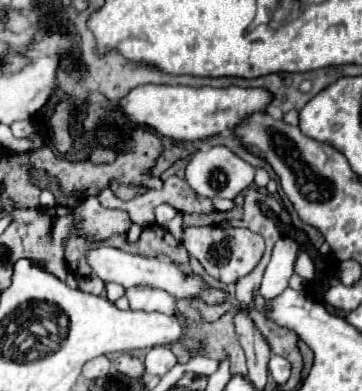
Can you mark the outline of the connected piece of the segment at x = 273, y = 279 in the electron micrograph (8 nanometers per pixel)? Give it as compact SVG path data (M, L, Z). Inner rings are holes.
M282 236L277 241L259 289L263 299L271 301L288 287L299 247L299 244L290 237Z

